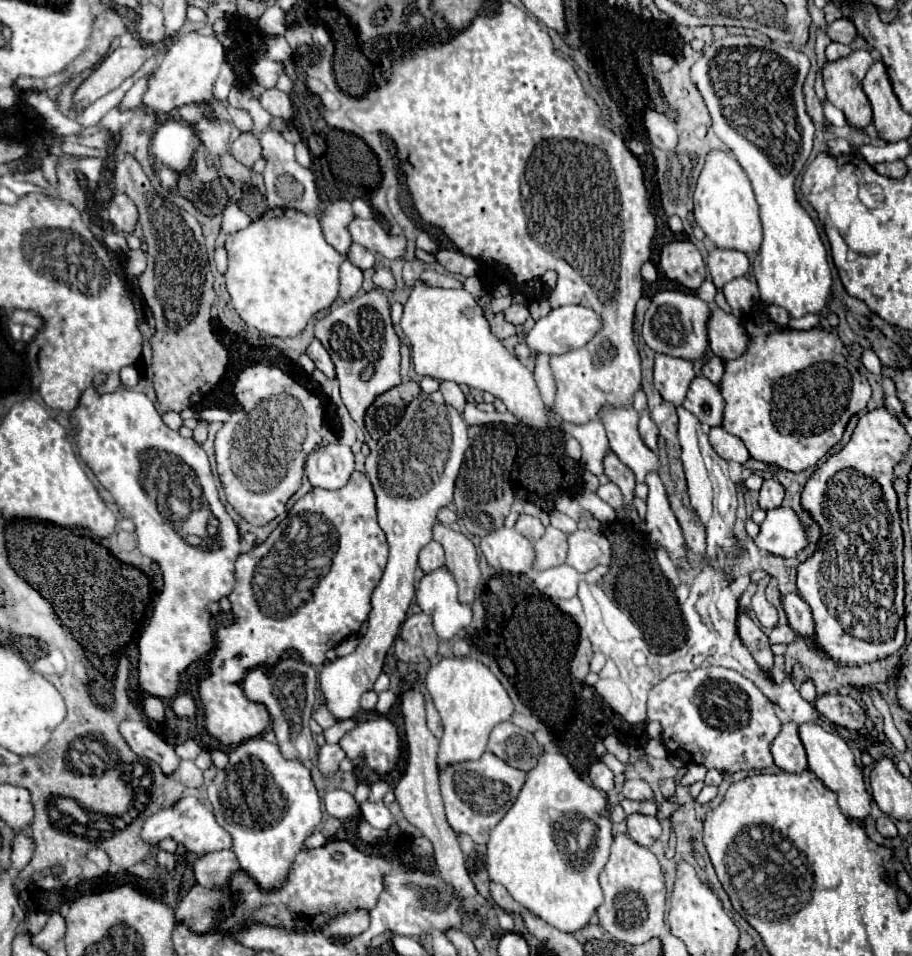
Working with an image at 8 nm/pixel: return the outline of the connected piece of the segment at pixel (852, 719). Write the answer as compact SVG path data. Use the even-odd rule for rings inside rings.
M825 694L819 700L815 700L815 708L831 724L847 728L849 732L859 732L865 726L865 710L851 696Z

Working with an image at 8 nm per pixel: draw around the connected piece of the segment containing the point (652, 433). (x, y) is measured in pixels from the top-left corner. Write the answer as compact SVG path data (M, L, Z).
M643 412L641 418L639 418L639 434L643 438L643 442L653 450L657 452L657 428L653 424L653 420L649 418L649 412Z

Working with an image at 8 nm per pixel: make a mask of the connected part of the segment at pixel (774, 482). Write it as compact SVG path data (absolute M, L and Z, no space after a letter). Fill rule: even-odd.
M777 478L763 480L763 486L759 490L759 506L763 510L779 508L783 498L785 498L785 490L783 490L783 486L781 486L781 482Z

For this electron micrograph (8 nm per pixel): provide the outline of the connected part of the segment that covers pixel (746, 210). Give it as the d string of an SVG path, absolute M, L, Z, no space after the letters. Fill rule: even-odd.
M711 152L707 156L705 168L699 176L695 188L695 222L705 232L705 236L723 250L739 250L745 254L755 254L761 246L763 232L759 220L759 206L755 202L755 194L751 182L735 160L733 154L727 152Z

